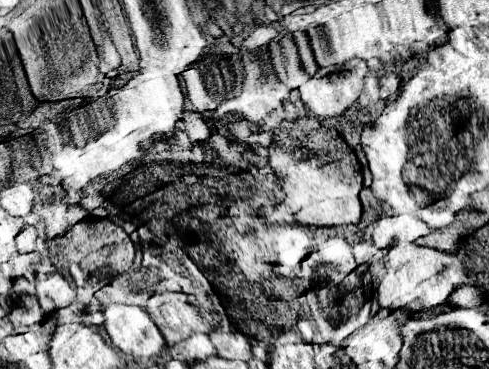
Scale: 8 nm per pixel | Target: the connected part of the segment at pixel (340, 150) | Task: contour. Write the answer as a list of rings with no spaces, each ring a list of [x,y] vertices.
[[[297,118],[293,122],[283,120],[273,132],[273,144],[269,146],[269,166],[281,174],[281,178],[291,178],[287,182],[289,186],[285,186],[285,200],[291,202],[295,224],[341,226],[359,222],[359,192],[363,188],[361,164],[337,130],[319,124],[315,118]]]

